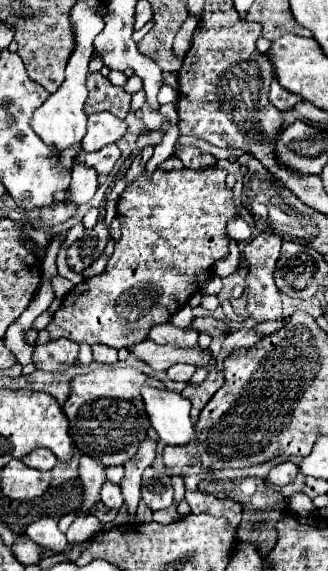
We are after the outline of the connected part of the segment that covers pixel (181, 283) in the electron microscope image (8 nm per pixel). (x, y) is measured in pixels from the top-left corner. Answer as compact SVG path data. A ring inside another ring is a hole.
M223 168L207 170L157 170L151 178L137 178L125 188L117 202L117 218L121 222L121 238L115 244L107 268L77 284L61 302L59 310L47 324L51 340L69 338L77 344L105 344L111 348L129 348L147 338L155 324L165 324L195 292L201 292L213 276L213 264L229 254L229 236L225 224L237 214L233 194L225 186L227 172Z

